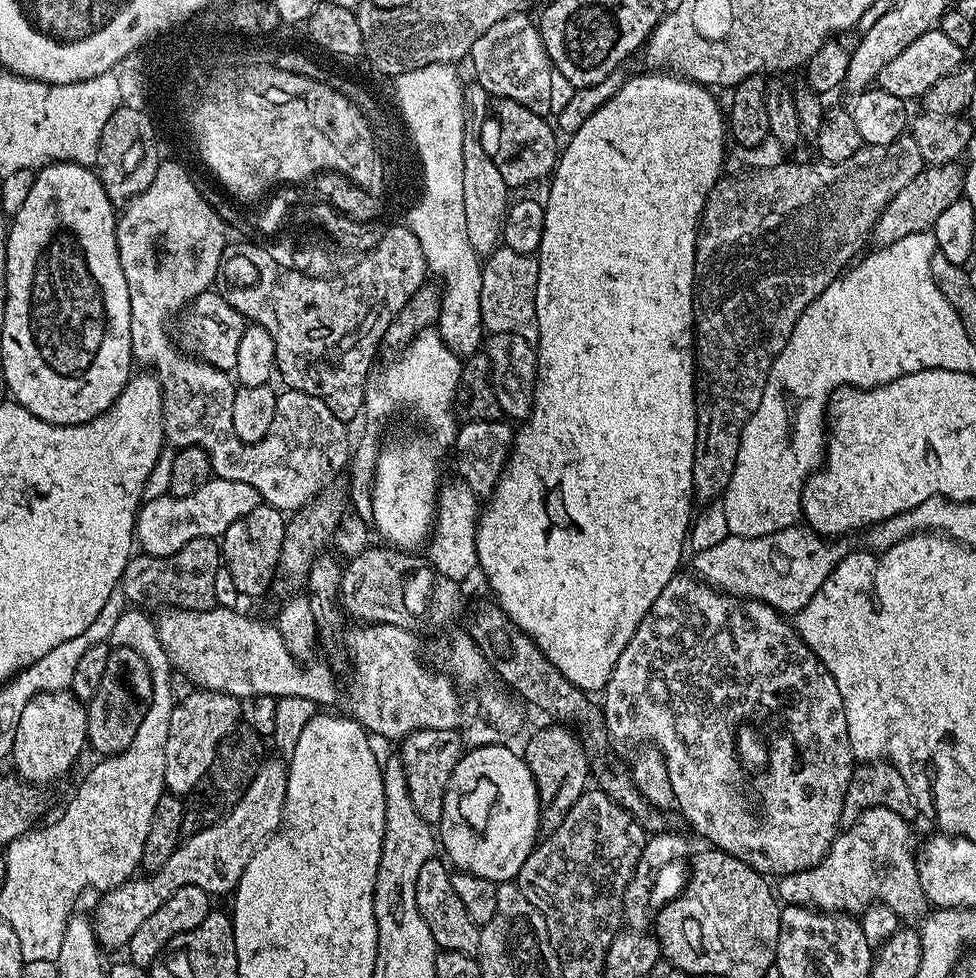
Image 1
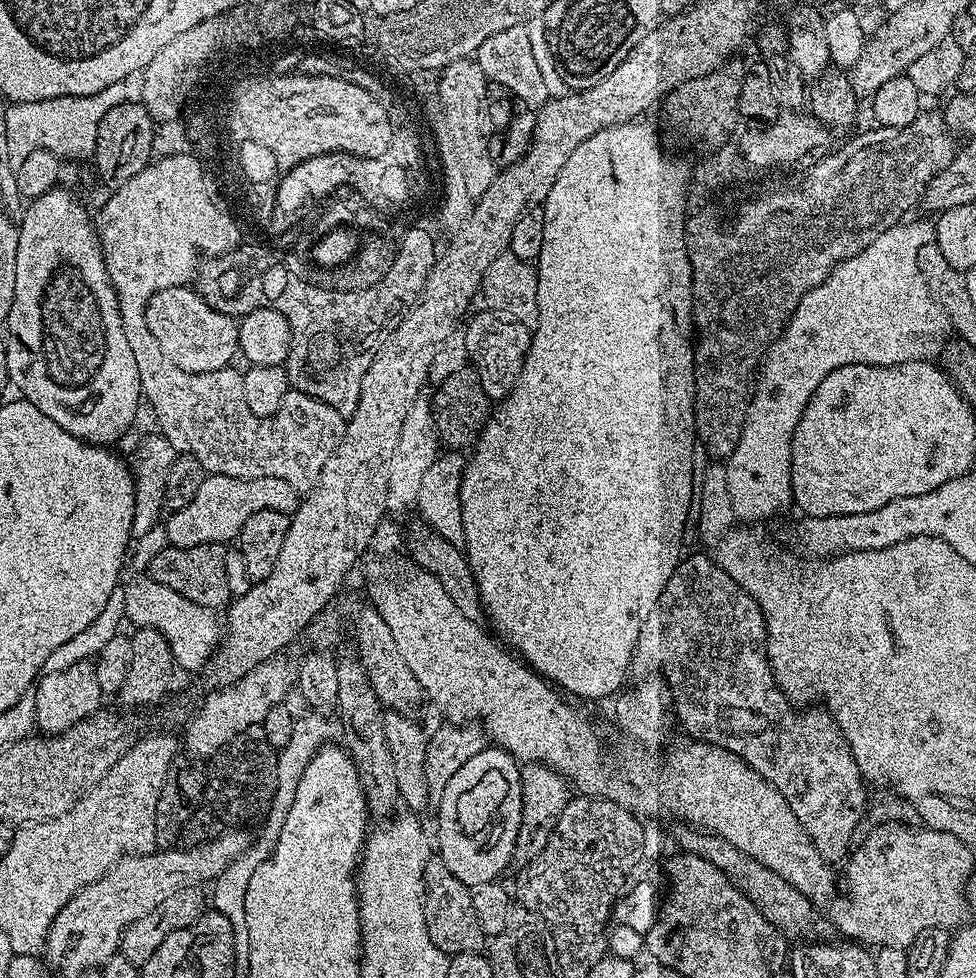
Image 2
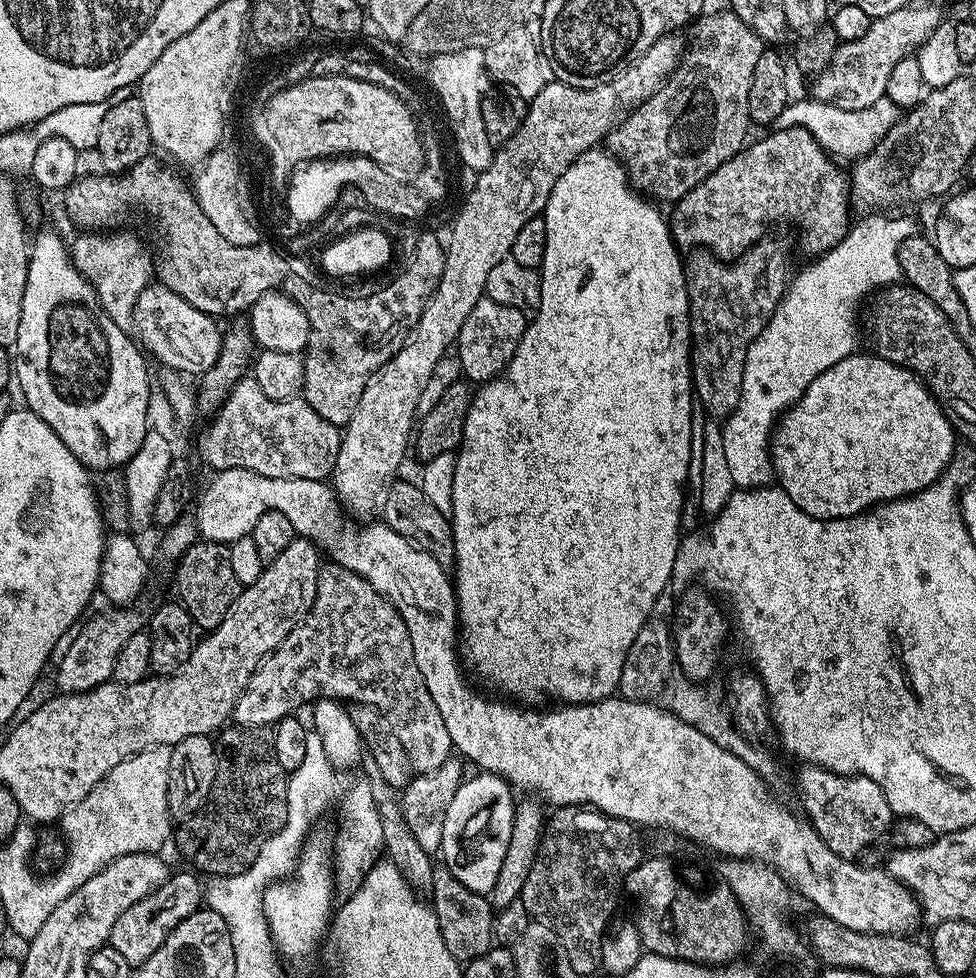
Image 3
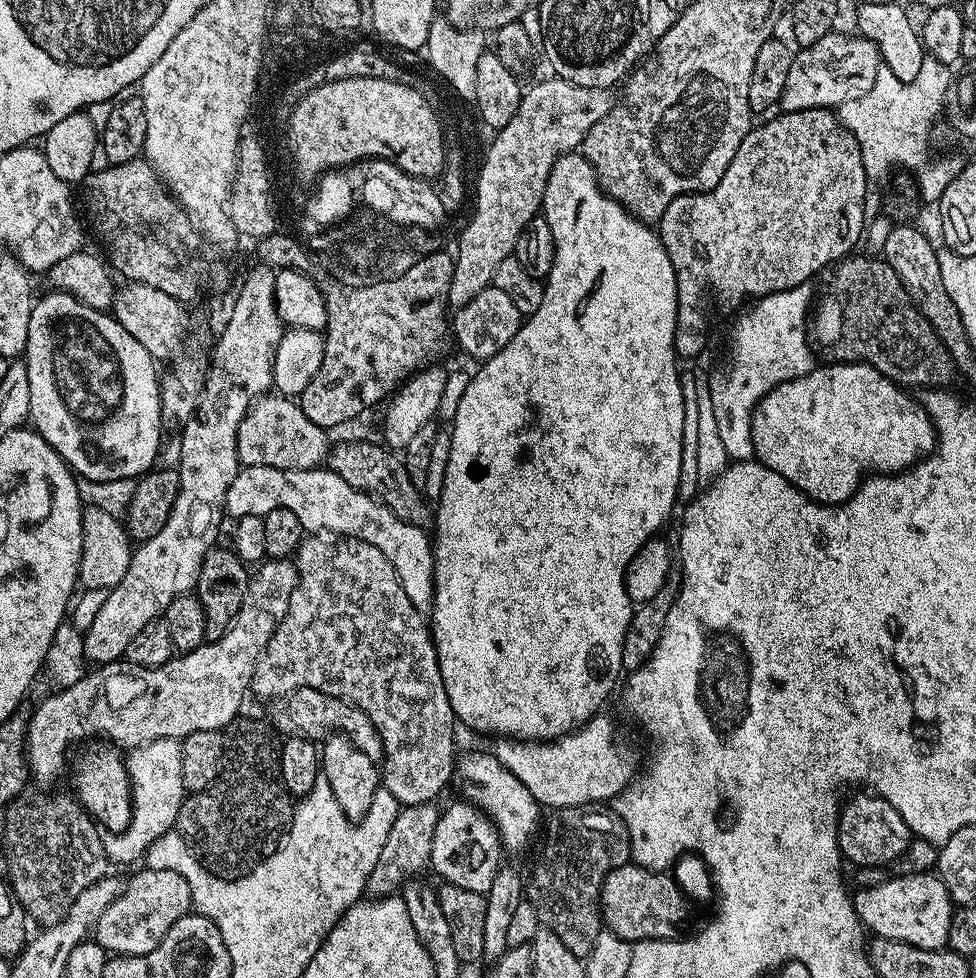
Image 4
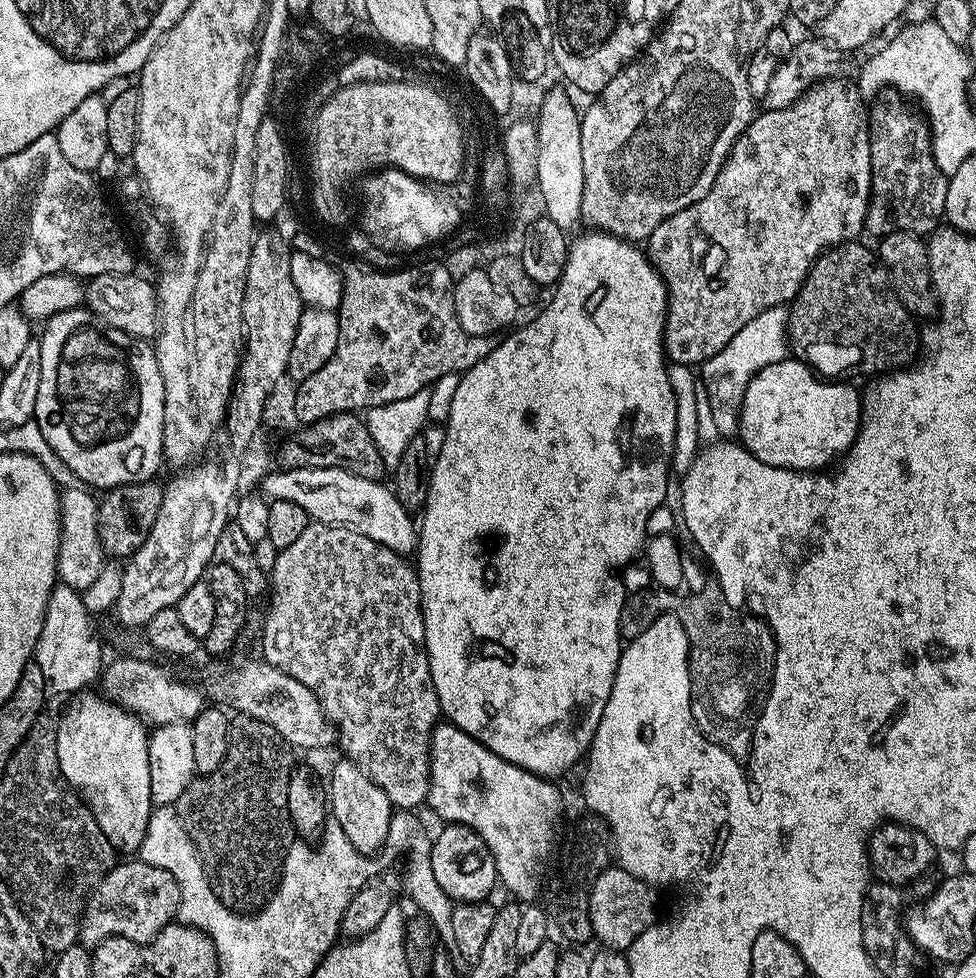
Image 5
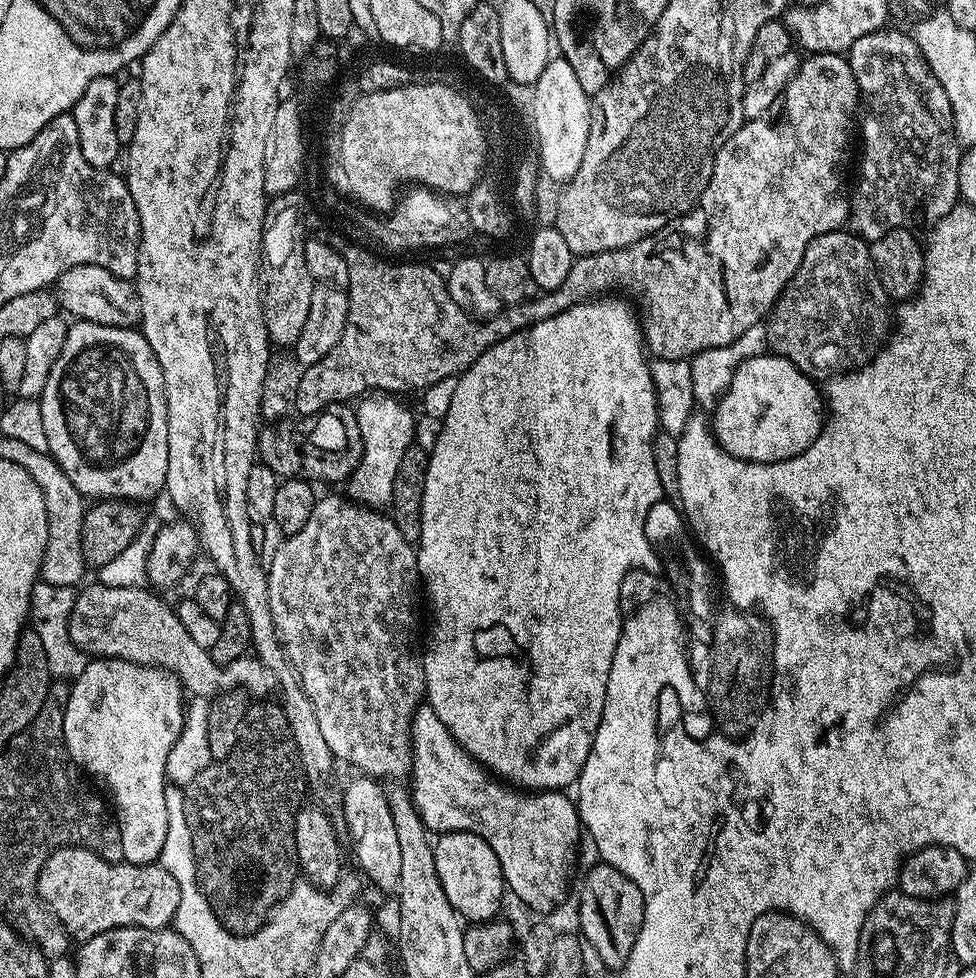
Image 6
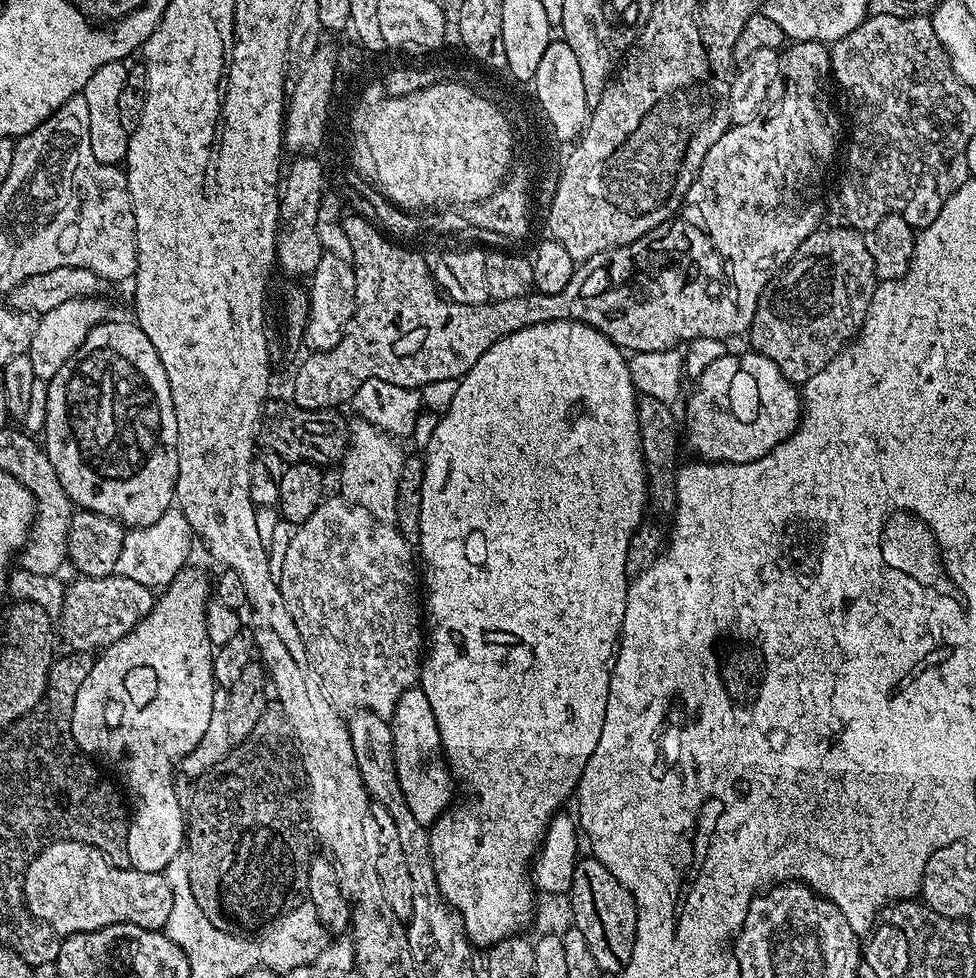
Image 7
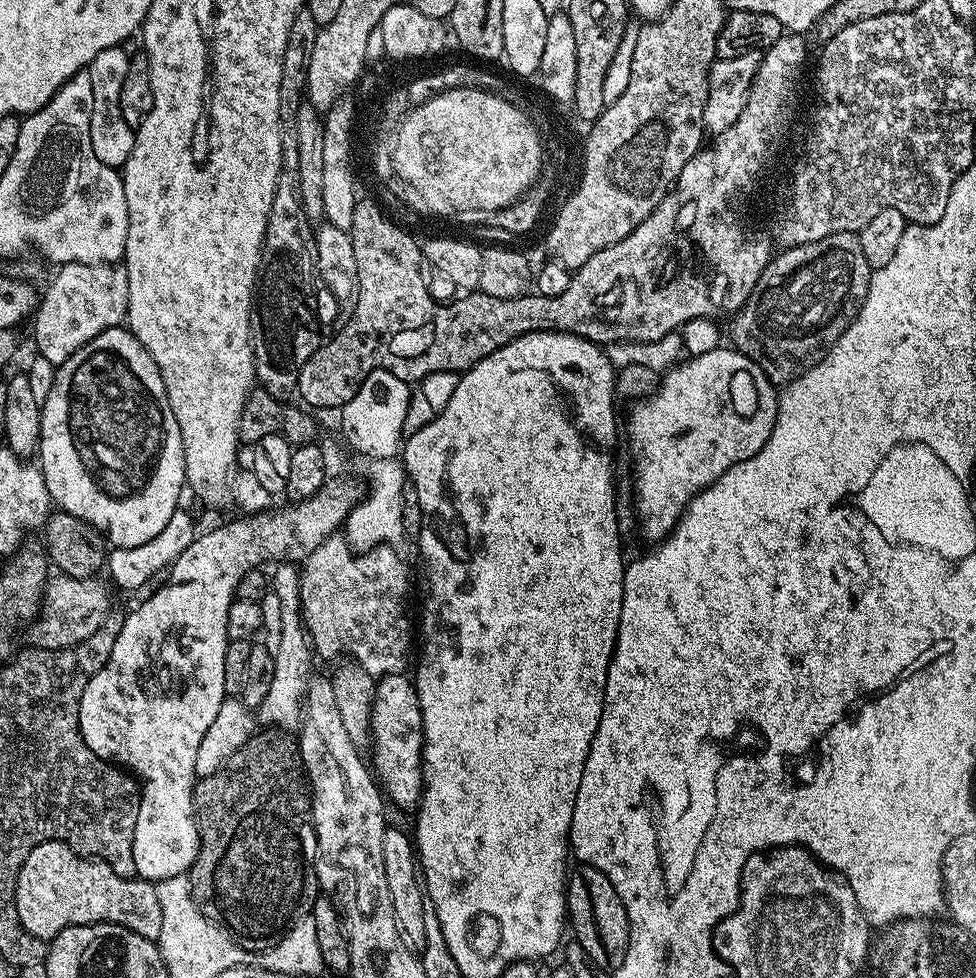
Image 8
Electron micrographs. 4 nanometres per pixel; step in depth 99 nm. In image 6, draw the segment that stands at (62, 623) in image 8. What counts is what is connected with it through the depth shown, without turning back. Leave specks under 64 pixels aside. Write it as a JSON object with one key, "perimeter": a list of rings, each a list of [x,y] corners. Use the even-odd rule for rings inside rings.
{"perimeter":[[[99,582],[83,588],[76,593],[68,628],[72,641],[93,657],[128,660],[132,664],[147,664],[173,672],[196,698],[215,698],[237,689],[248,694],[257,692],[260,695],[257,697],[264,698],[268,687],[273,687],[272,673],[255,655],[249,654],[225,664],[214,662],[211,651],[198,646],[198,642],[186,634],[173,605],[159,600],[155,591],[144,586],[106,586]]]}

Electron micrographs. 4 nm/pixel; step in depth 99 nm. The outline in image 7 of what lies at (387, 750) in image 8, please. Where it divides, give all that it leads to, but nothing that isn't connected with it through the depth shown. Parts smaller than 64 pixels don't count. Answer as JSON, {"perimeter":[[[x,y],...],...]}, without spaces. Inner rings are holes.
{"perimeter":[[[423,687],[407,688],[398,698],[396,708],[390,717],[392,725],[392,749],[394,750],[394,770],[398,770],[398,786],[402,786],[402,798],[406,798],[406,806],[414,813],[414,819],[426,826],[432,825],[443,812],[447,812],[453,803],[452,788],[454,781],[452,771],[448,769],[448,761],[440,748],[438,726],[434,722],[434,710],[426,699]]]}

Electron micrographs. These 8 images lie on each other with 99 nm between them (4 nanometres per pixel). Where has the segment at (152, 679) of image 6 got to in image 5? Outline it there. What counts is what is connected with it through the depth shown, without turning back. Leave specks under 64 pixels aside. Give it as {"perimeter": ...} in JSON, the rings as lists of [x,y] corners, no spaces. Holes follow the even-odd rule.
{"perimeter":[[[84,690],[67,701],[68,709],[58,716],[58,766],[94,814],[102,834],[116,848],[117,853],[139,853],[146,838],[148,823],[152,818],[152,795],[150,794],[150,766],[148,765],[149,729],[140,717],[120,705],[112,703],[107,696],[95,690]]]}

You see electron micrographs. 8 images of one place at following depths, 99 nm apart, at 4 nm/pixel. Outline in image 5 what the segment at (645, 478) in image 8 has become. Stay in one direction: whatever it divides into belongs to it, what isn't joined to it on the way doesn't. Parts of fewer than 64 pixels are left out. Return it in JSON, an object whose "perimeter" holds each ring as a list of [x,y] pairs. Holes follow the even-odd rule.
{"perimeter":[[[786,358],[782,362],[774,362],[770,366],[766,366],[762,370],[758,370],[758,374],[754,374],[754,378],[746,386],[746,394],[742,398],[742,406],[740,407],[740,430],[738,433],[739,443],[752,456],[753,461],[765,464],[766,466],[778,466],[779,468],[789,468],[795,472],[811,472],[813,470],[827,469],[827,464],[835,465],[851,448],[856,440],[856,435],[860,432],[860,421],[862,419],[862,392],[858,387],[851,388],[848,384],[840,384],[844,382],[833,382],[828,378],[821,378],[817,373],[813,372],[807,364],[795,358]]]}

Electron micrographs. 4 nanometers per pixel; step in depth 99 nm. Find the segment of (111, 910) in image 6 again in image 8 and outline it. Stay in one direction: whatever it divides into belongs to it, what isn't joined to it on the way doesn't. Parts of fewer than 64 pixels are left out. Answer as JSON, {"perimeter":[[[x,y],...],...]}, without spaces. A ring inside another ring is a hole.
{"perimeter":[[[47,840],[34,850],[22,862],[22,870],[16,883],[16,905],[18,918],[24,929],[45,942],[70,926],[83,924],[117,924],[126,930],[134,930],[134,934],[142,934],[142,938],[159,941],[162,934],[162,905],[158,902],[156,885],[153,881],[139,878],[122,878],[110,870],[103,860],[93,860],[80,856],[71,846],[62,840]]]}

